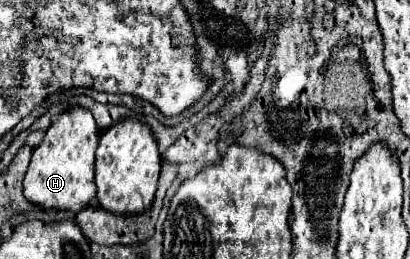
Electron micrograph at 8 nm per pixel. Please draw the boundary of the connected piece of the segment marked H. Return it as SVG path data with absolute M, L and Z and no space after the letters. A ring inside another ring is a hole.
M71 108L63 112L45 132L43 142L33 150L29 170L23 182L23 194L29 202L55 208L55 210L71 210L79 212L83 206L91 202L95 196L95 150L99 140L99 128L95 124L93 114L83 108Z

